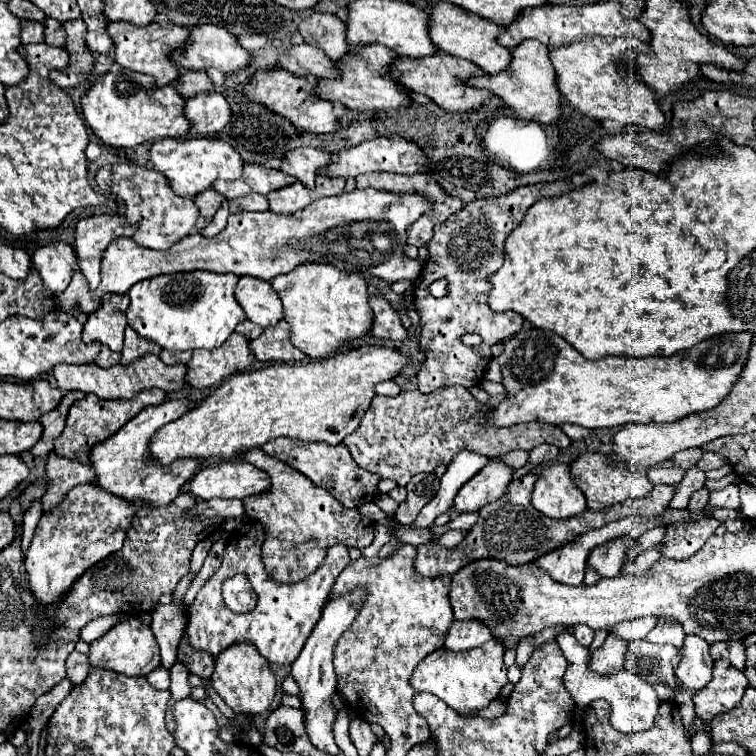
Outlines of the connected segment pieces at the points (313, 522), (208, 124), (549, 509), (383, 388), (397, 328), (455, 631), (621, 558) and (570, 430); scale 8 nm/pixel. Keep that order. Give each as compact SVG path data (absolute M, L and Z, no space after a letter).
M252 449L244 459L264 469L272 481L268 493L246 497L244 509L250 519L264 525L266 541L262 545L262 561L276 581L298 581L298 577L314 573L314 567L322 565L332 545L364 549L372 543L374 523L368 517L362 517L358 509L340 505L326 489L314 485L308 477L288 465L282 465L282 461L274 461L274 457L268 457L262 449Z
M200 93L198 97L186 99L184 111L192 129L200 135L220 133L232 117L230 103L220 93Z
M554 463L534 483L532 505L550 519L572 519L586 511L586 497L572 483L570 467Z
M382 381L376 385L376 395L388 395L388 397L394 397L400 393L400 387L394 383L394 381Z
M370 297L370 307L374 311L372 335L382 341L402 341L406 339L406 329L402 327L400 315L390 307L384 297Z
M454 621L444 647L452 653L460 653L476 649L490 639L490 629L486 629L486 625L478 625L478 621Z
M618 537L610 543L604 543L600 547L596 547L590 557L588 557L588 565L602 577L602 579L612 579L616 577L626 559L628 559L628 551L636 545L634 539L630 537Z
M562 424L558 425L570 437L572 440L580 440L592 433L592 430L583 428L581 426L572 425L572 424Z

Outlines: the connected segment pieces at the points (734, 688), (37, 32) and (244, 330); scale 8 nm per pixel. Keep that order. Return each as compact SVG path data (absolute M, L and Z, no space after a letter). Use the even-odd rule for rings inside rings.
M716 661L712 681L702 693L694 695L696 717L702 719L702 723L710 723L716 715L728 713L742 701L746 687L748 681L742 671L734 669L728 661Z
M22 21L22 45L32 45L32 43L44 43L42 23Z
M242 321L242 325L238 325L238 329L236 329L236 333L240 333L240 335L246 335L250 341L254 339L254 337L258 337L260 333L262 333L264 329L262 327L258 327L258 325L254 325L252 321Z

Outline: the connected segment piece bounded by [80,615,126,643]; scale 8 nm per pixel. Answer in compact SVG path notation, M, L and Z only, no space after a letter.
M102 615L98 617L96 621L90 621L82 631L80 631L80 639L86 641L86 643L92 643L96 639L100 639L102 635L106 635L112 627L114 627L114 621L124 621L126 617L122 615Z

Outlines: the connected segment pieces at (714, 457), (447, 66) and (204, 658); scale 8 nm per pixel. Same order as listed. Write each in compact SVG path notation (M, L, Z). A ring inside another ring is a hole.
M705 452L696 466L704 472L708 472L710 470L722 467L725 463L725 458L720 454L714 452Z
M436 53L436 55L430 55L430 57L424 57L424 59L396 59L394 65L392 65L392 75L394 79L398 79L400 85L412 89L414 93L424 93L428 95L432 101L436 101L442 109L446 111L476 111L480 107L486 105L486 97L488 97L488 91L484 89L474 89L470 85L464 83L464 79L470 79L474 75L484 75L484 71L466 61L466 59L460 59L460 57L454 57L454 55L446 55L446 53Z
M184 635L184 639L180 641L180 649L178 649L178 661L182 661L190 673L196 673L198 677L208 679L210 673L214 671L214 659L208 653L194 653L188 645L188 639Z

